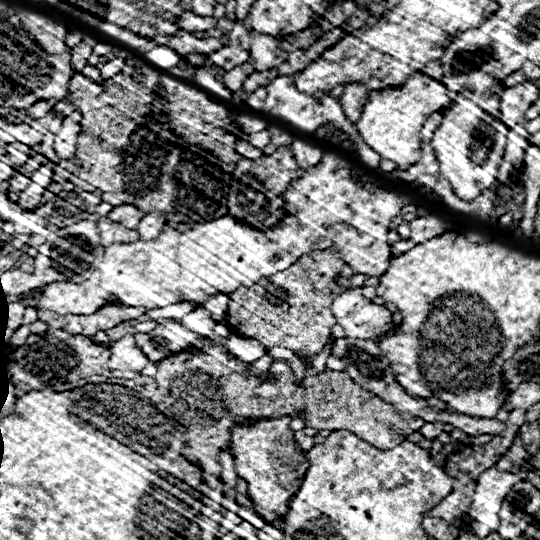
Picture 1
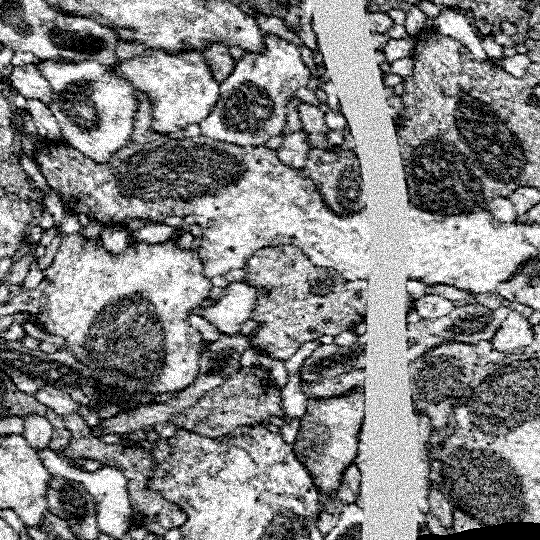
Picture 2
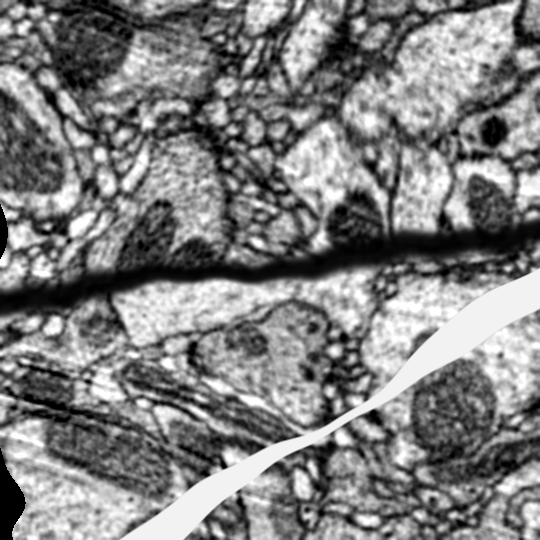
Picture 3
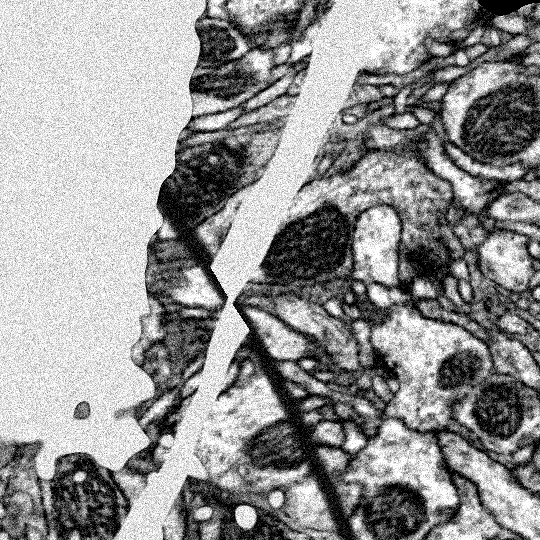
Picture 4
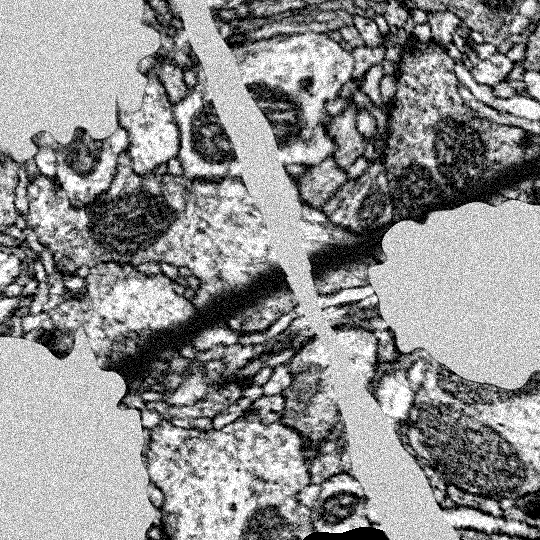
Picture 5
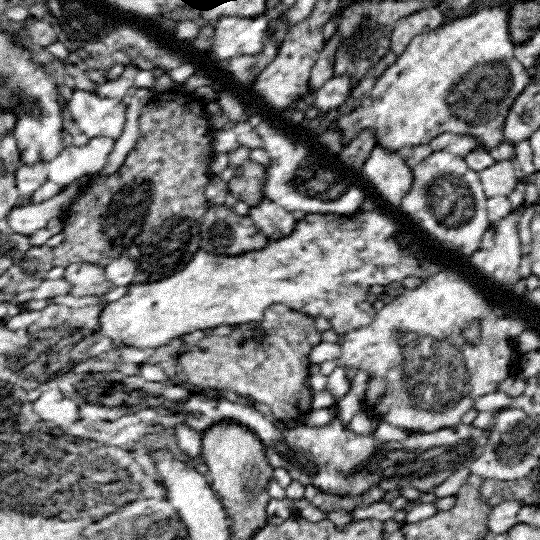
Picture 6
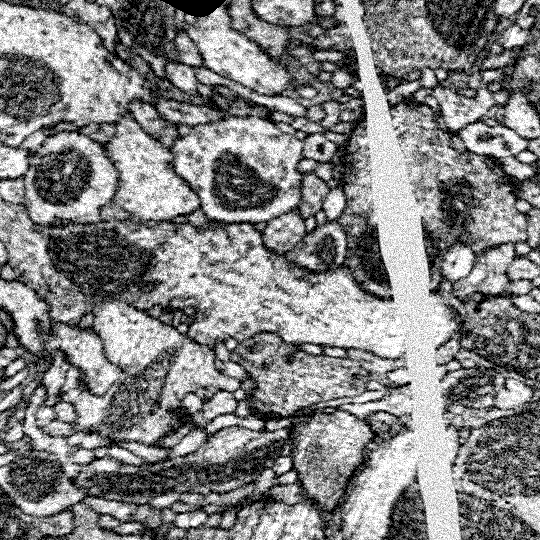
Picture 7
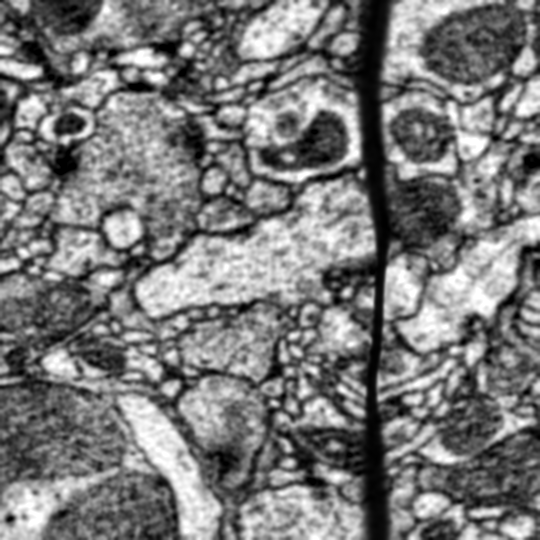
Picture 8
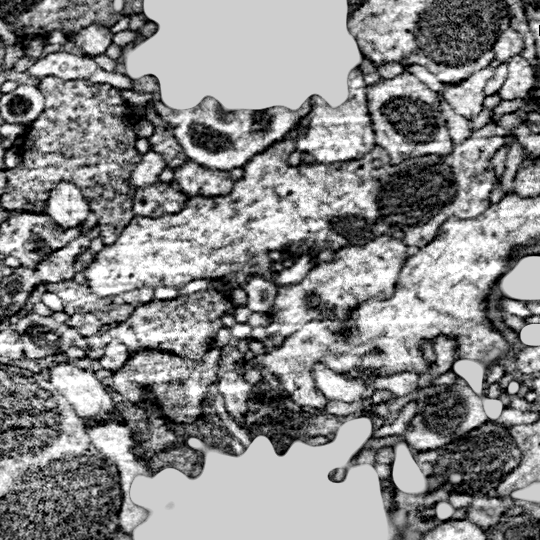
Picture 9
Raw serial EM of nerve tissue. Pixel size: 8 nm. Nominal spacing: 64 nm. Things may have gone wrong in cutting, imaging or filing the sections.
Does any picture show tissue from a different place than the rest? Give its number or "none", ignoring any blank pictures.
4

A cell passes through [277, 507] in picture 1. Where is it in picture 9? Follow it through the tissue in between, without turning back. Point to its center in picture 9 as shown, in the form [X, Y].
[180, 386]

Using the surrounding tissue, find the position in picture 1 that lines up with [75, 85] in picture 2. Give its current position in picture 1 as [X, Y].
[482, 104]

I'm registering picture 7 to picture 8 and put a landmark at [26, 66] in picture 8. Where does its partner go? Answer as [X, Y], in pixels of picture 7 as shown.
[509, 78]

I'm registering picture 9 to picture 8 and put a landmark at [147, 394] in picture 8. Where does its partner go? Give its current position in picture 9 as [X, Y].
[90, 375]

